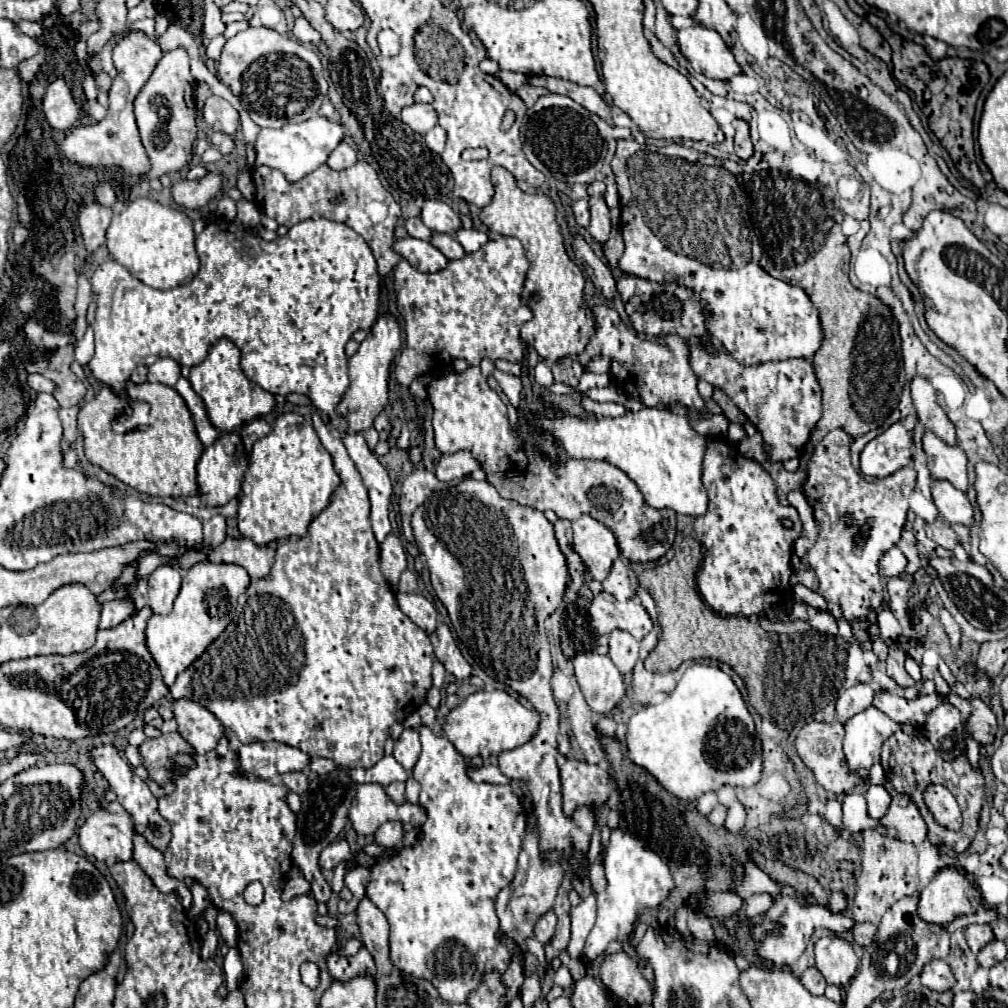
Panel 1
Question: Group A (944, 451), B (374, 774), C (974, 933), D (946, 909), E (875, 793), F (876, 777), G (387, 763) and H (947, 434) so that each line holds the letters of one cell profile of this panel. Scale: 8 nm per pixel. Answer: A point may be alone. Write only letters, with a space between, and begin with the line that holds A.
A
B G
C
D
E
F
H

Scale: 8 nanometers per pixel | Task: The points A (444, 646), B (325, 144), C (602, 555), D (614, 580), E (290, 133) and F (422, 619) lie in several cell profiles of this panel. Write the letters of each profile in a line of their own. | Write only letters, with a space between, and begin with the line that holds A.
A
B E
C
D
F

